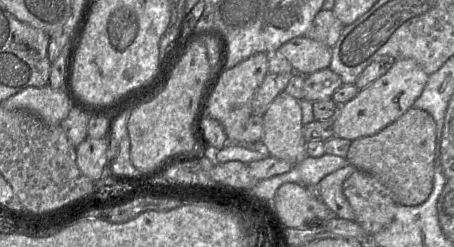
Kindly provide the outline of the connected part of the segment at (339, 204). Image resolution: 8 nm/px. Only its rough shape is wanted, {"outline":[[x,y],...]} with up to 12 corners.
{"outline":[[350,164],[325,176],[314,193],[338,218],[354,220],[342,185]]}

